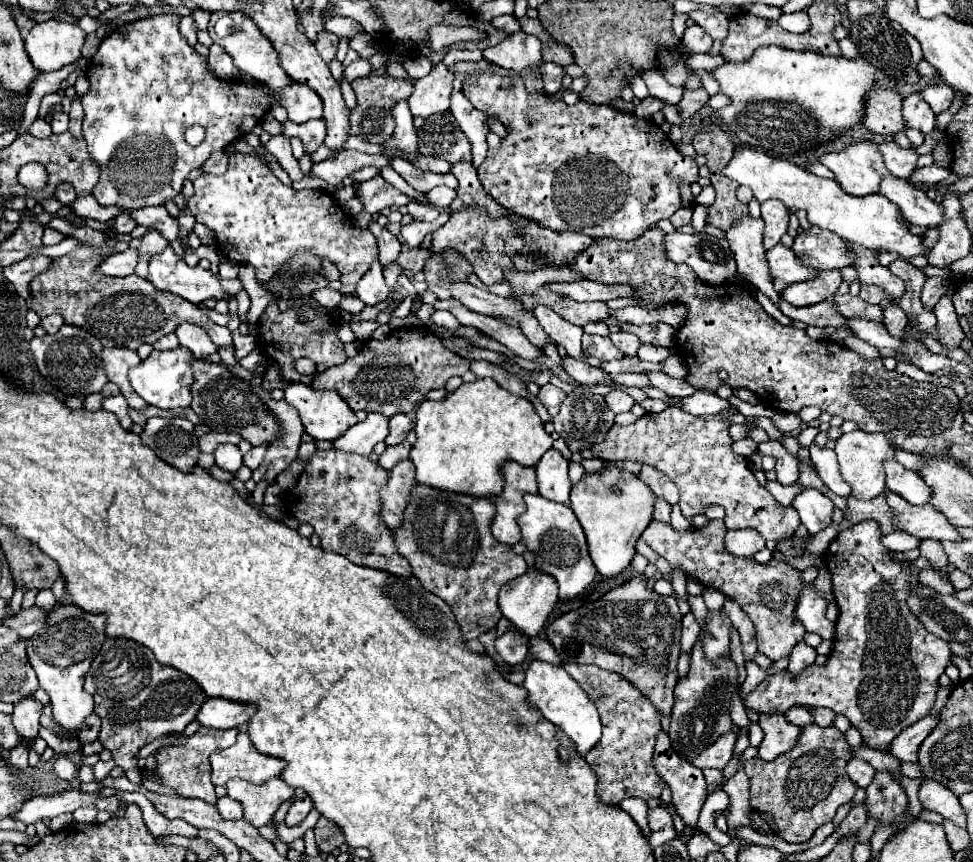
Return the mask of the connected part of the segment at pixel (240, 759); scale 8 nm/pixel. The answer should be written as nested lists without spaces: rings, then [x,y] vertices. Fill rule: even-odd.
[[[241,732],[231,748],[215,750],[211,754],[211,766],[211,782],[215,786],[223,786],[231,778],[243,778],[257,784],[279,776],[285,768],[285,760],[257,752],[247,734]]]

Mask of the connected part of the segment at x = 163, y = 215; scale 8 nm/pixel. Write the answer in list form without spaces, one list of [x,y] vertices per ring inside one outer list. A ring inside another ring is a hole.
[[[161,206],[161,208],[143,208],[143,210],[139,208],[137,212],[131,212],[131,218],[139,226],[151,226],[153,230],[161,232],[167,242],[177,240],[177,234],[179,234],[177,220],[169,216],[169,212],[165,210],[165,206]]]

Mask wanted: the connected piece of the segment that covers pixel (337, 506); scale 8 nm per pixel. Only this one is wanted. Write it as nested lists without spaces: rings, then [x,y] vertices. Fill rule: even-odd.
[[[335,448],[317,450],[299,476],[297,484],[285,492],[281,502],[283,512],[297,518],[299,522],[311,524],[321,540],[321,548],[327,552],[339,552],[359,566],[379,568],[383,572],[409,578],[409,562],[395,552],[389,528],[377,516],[377,508],[381,506],[377,492],[381,490],[381,484],[385,484],[385,476],[389,476],[389,472],[365,456]],[[357,532],[361,532],[361,536],[353,536]]]

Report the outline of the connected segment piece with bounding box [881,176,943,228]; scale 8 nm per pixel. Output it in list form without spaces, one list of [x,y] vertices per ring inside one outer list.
[[[883,176],[881,194],[893,200],[893,204],[897,204],[901,212],[905,212],[905,218],[911,224],[937,228],[943,220],[943,206],[929,200],[923,190],[911,188],[907,180],[895,176]]]

